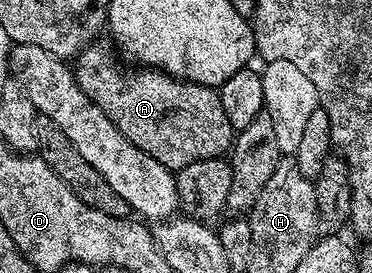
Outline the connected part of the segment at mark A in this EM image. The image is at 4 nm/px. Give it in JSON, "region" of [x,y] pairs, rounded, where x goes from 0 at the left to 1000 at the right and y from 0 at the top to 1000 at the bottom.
{"region":[[[298,147],[247,150],[199,212],[204,300],[371,553],[392,553],[425,597],[476,626],[535,586],[599,579],[621,549],[629,480],[618,436],[608,436],[589,337],[573,315],[460,282],[406,245],[368,249],[363,267],[341,253],[355,249],[341,234],[323,238],[320,220]]]}

